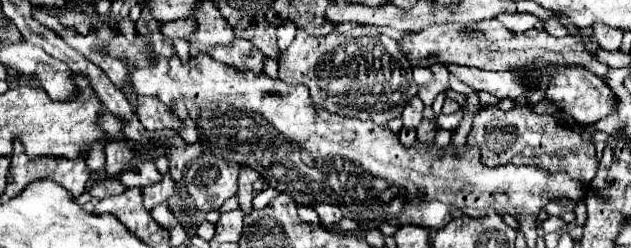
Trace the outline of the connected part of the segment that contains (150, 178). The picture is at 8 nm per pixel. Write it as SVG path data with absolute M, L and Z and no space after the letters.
M147 160L147 162L139 162L139 164L135 164L133 168L129 168L129 170L125 170L121 176L119 176L119 180L121 180L121 184L125 184L127 188L131 188L131 186L147 186L147 184L155 184L155 182L159 182L161 180L161 174L157 172L157 168L155 168L155 164L151 162L151 160Z

